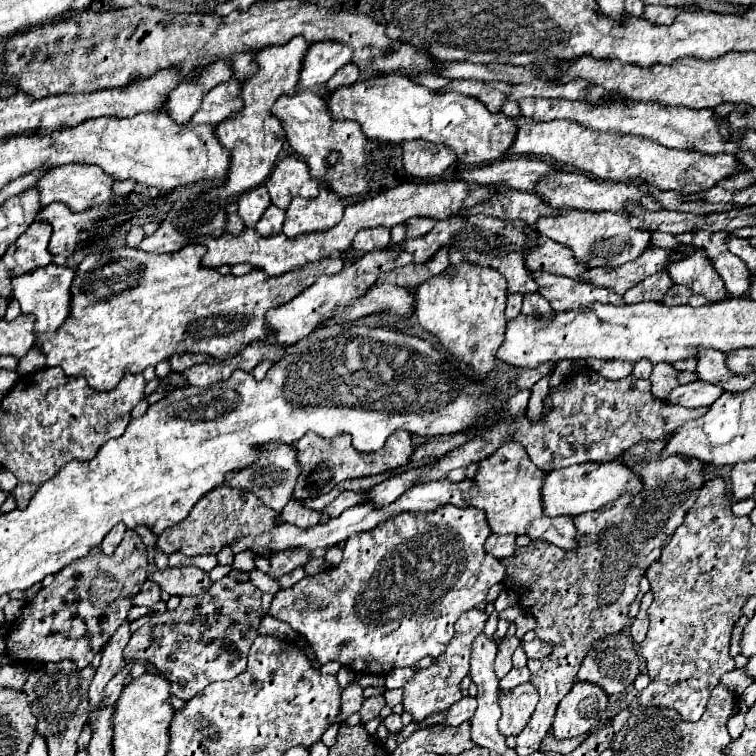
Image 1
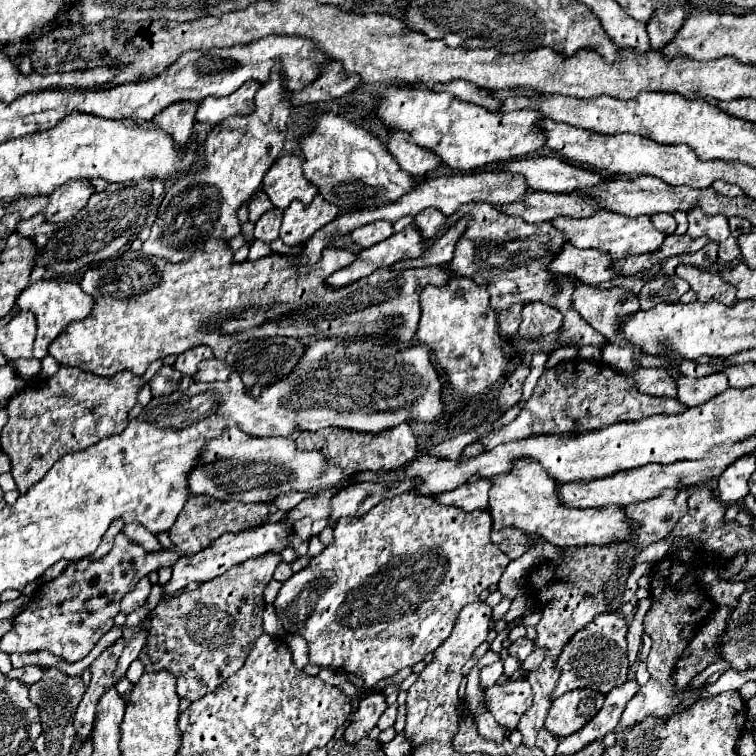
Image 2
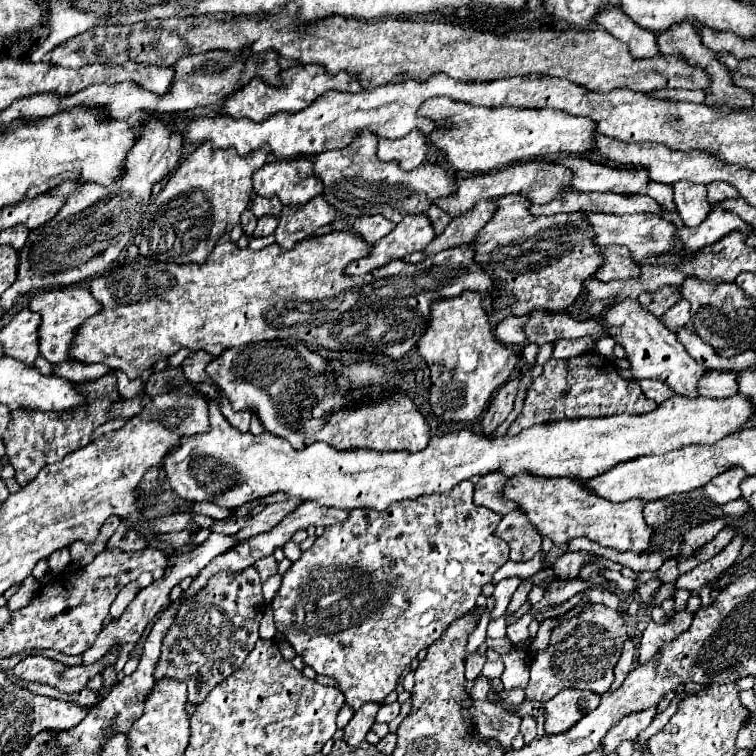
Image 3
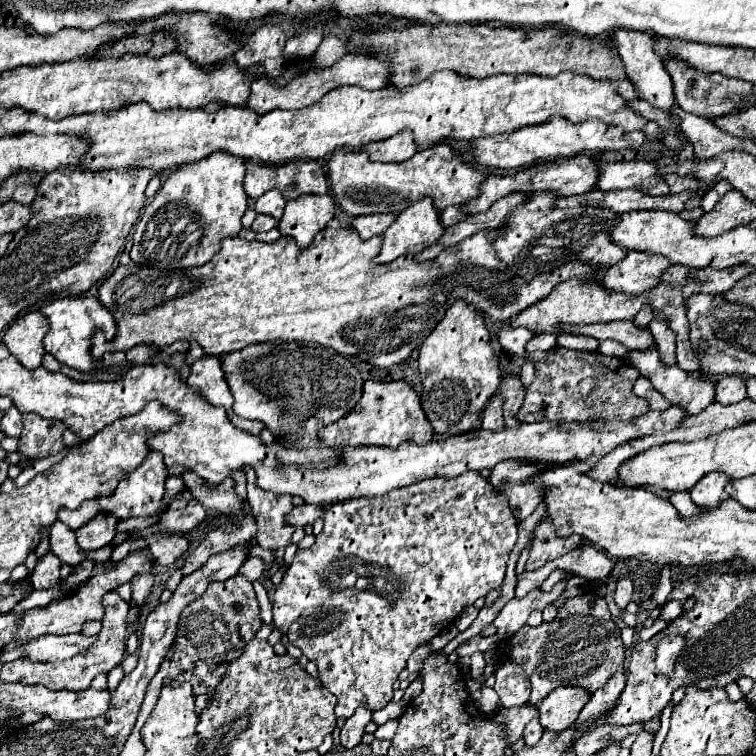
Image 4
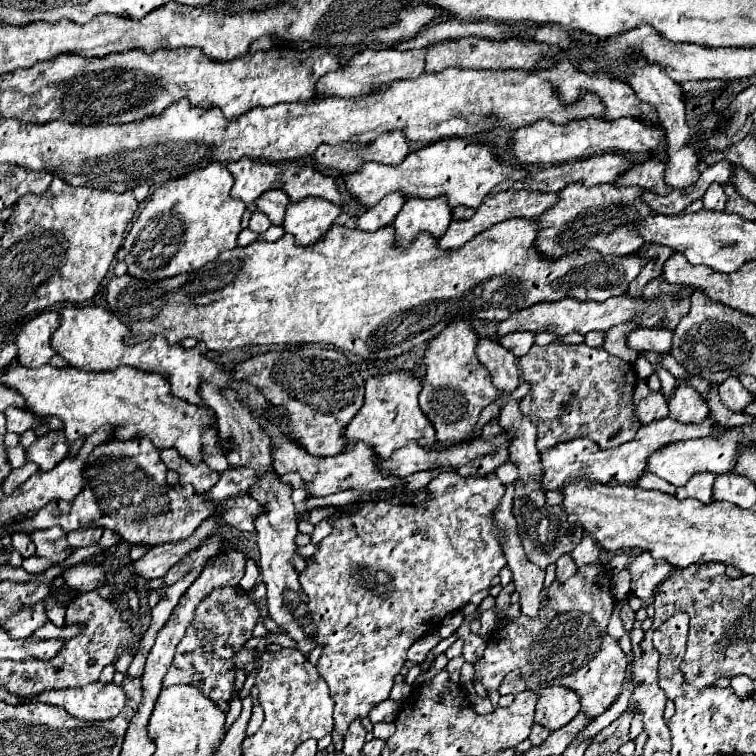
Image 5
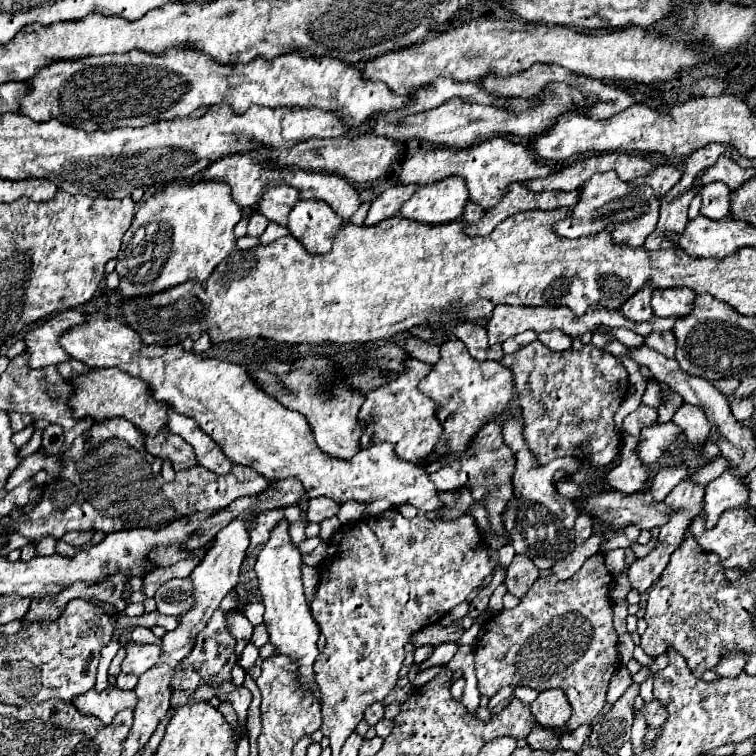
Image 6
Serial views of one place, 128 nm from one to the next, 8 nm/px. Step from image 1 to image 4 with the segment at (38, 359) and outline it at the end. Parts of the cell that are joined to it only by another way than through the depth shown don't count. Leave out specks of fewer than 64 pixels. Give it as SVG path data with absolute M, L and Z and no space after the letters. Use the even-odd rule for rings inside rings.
M94 296L60 298L60 300L44 304L40 312L50 320L50 330L44 338L46 352L50 352L60 364L64 364L68 368L74 368L78 372L84 372L84 374L124 372L124 370L128 370L130 366L136 366L136 364L152 364L152 360L162 354L162 348L156 348L154 344L150 344L150 346L136 346L136 348L130 348L126 352L108 352L102 358L94 358L90 348L92 348L92 338L94 338L96 330L102 330L106 340L112 340L116 336L116 328L118 328L112 314Z

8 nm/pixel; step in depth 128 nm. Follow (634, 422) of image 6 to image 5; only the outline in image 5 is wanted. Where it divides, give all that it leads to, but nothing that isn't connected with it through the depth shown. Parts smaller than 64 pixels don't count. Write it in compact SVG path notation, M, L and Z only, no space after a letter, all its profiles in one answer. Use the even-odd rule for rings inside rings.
M638 380L634 388L634 416L640 424L650 424L652 420L668 416L668 402L660 392L650 392L644 380Z

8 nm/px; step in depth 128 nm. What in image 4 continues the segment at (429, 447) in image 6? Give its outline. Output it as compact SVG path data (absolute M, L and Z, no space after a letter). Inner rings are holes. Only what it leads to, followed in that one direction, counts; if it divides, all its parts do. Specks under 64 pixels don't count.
M404 380L398 382L364 382L364 394L362 400L356 404L356 408L340 418L334 424L328 424L320 430L320 438L326 442L326 446L336 448L338 452L344 448L356 448L356 446L388 446L396 448L398 444L412 440L420 446L434 440L434 430L424 416L420 408L420 396L414 392L412 386L408 386Z

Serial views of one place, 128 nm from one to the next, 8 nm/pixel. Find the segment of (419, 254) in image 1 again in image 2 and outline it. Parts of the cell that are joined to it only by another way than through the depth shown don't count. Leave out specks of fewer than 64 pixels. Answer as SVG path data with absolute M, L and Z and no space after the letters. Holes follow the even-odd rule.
M472 202L464 204L454 218L460 218L464 214L474 216L468 224L464 236L456 244L456 252L452 258L452 270L460 276L472 278L476 284L486 284L490 292L490 306L496 312L502 312L510 308L512 304L526 304L526 300L538 300L542 304L554 306L564 316L564 340L568 340L568 346L596 346L604 348L608 342L602 338L596 330L586 324L576 310L572 310L572 292L574 282L572 280L560 280L556 282L554 274L548 272L548 264L552 262L552 256L568 244L564 240L564 232L558 228L552 228L552 222L540 222L540 224L528 224L520 220L518 216L504 216L494 204L488 202Z

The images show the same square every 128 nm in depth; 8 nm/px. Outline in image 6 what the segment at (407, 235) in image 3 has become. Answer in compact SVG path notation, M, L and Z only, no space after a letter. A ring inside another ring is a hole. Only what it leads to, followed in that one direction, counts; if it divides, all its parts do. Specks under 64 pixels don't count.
M452 176L438 180L438 184L424 184L424 188L418 188L402 206L400 214L424 224L442 224L458 220L464 212L466 202L468 188L464 180Z

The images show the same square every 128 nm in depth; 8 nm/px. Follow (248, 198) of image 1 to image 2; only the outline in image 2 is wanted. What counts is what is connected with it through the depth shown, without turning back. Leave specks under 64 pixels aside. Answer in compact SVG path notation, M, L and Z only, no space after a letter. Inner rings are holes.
M260 190L258 194L252 196L252 200L250 200L250 204L248 204L248 210L250 210L250 222L256 222L264 212L274 210L274 204L270 204L268 196Z

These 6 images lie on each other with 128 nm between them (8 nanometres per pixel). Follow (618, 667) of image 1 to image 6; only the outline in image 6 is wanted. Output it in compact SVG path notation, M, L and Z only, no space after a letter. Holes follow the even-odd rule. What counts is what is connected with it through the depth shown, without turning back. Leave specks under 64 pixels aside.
M596 552L584 566L568 580L560 582L556 576L538 578L520 604L512 610L502 610L486 622L486 632L474 646L474 666L478 678L478 690L482 696L492 698L502 686L530 686L536 690L562 688L572 706L572 716L566 724L568 730L576 730L592 722L606 704L606 690L612 674L618 670L616 642L618 634L612 626L612 602L610 602L612 576L604 566L604 554Z

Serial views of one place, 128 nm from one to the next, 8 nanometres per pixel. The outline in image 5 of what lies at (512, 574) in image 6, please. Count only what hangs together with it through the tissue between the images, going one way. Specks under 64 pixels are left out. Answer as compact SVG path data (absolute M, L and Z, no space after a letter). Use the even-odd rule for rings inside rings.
M508 484L506 492L500 500L500 508L496 508L496 524L500 524L500 534L504 540L504 556L508 568L514 574L514 586L520 594L520 608L528 616L536 616L540 608L540 590L544 584L544 570L534 566L522 550L520 536L516 532L516 520L512 516L512 498L514 486Z

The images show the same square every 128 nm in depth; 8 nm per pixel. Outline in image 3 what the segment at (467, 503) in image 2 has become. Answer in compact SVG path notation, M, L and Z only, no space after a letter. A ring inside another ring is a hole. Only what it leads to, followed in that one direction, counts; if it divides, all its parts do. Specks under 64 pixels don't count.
M500 472L482 476L474 490L474 502L502 516L516 510L516 504L512 504L512 500L504 500L504 484L508 484L508 476L500 476Z

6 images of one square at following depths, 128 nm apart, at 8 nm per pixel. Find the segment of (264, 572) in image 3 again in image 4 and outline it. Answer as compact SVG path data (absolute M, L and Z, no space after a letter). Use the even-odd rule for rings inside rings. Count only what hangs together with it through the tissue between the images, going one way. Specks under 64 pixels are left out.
M248 558L242 566L240 566L240 576L248 578L248 580L258 580L262 576L262 570L264 570L264 564L260 558Z

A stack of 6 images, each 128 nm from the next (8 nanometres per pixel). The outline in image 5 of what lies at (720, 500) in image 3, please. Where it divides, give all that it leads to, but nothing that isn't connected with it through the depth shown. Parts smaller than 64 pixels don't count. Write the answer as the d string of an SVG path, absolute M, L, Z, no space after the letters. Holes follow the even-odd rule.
M710 472L696 474L684 486L676 488L676 496L678 498L698 498L702 502L712 500L712 482L714 482L714 478L716 478L716 474L710 474Z

